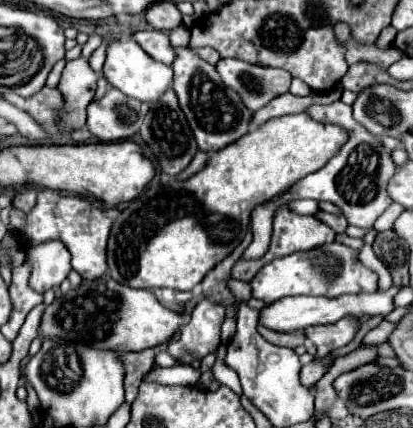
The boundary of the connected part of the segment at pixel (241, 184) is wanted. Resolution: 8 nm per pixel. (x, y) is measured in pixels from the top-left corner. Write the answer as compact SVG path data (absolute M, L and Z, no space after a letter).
M305 113L279 117L267 121L255 131L243 135L239 141L223 147L207 159L207 165L185 181L151 183L143 193L121 209L113 221L107 243L107 265L111 279L135 289L169 287L175 291L191 291L201 279L221 263L243 241L251 211L295 185L309 173L319 171L347 141L345 129L337 125L323 125L305 117Z

